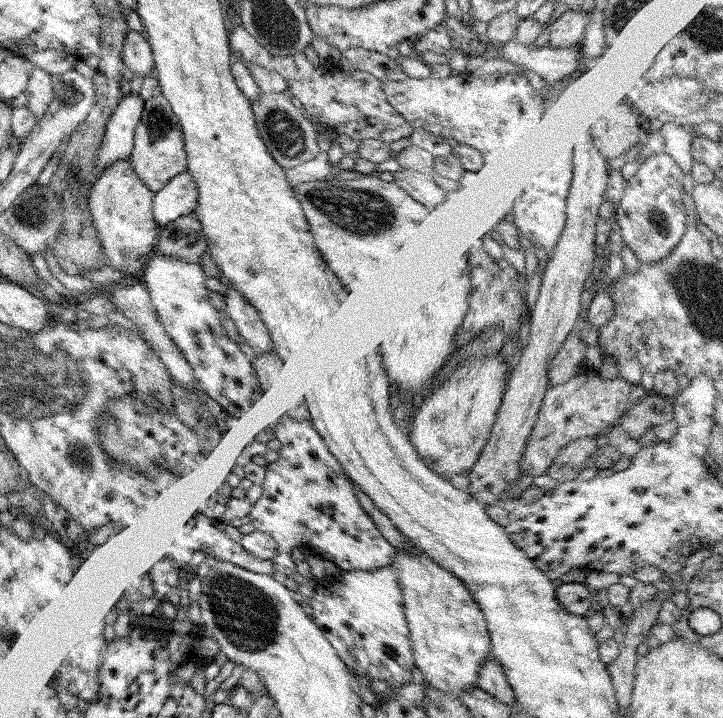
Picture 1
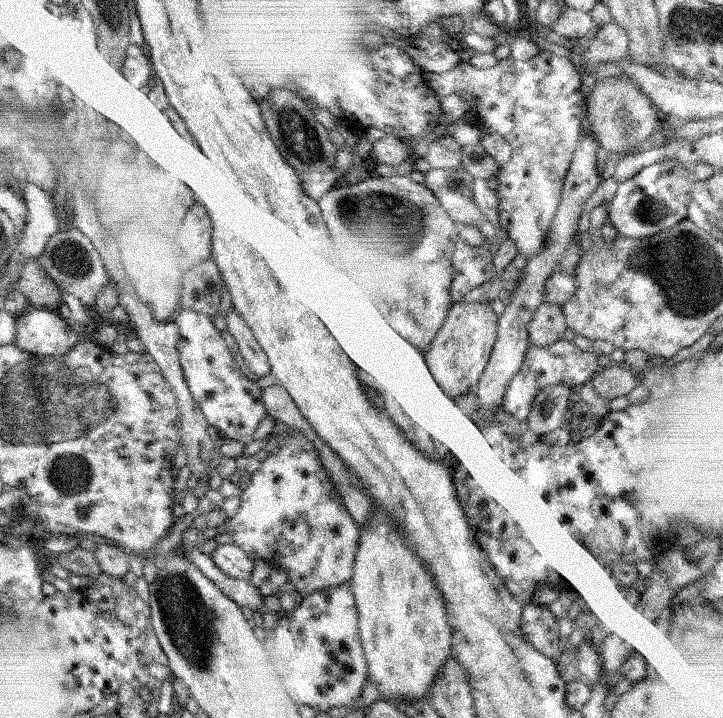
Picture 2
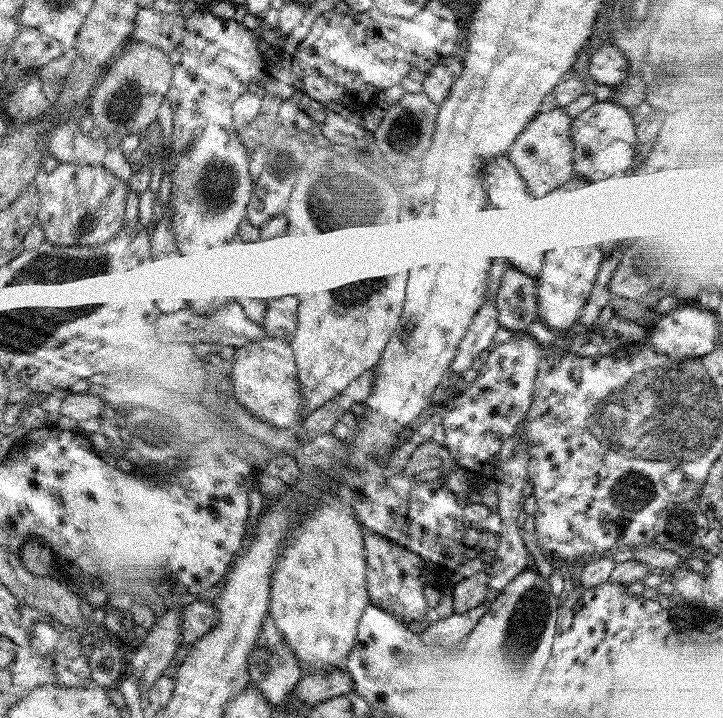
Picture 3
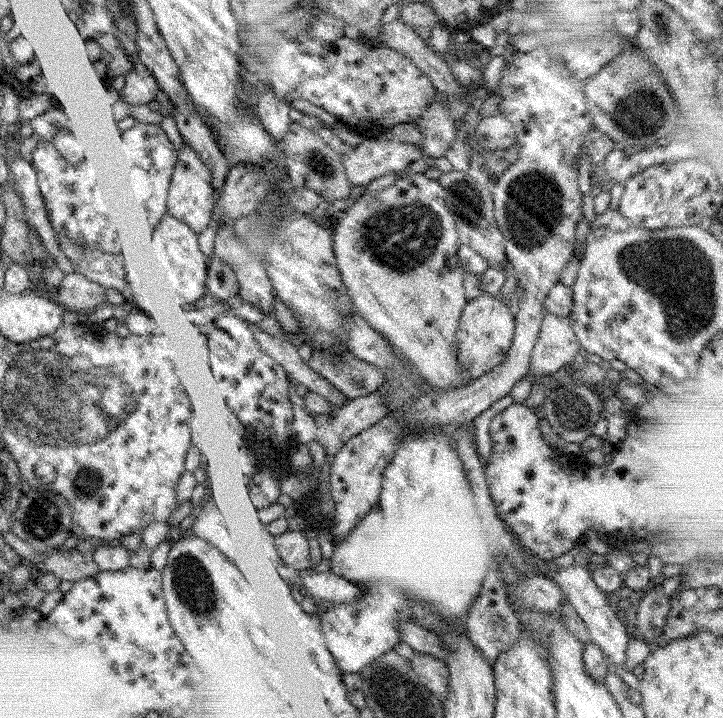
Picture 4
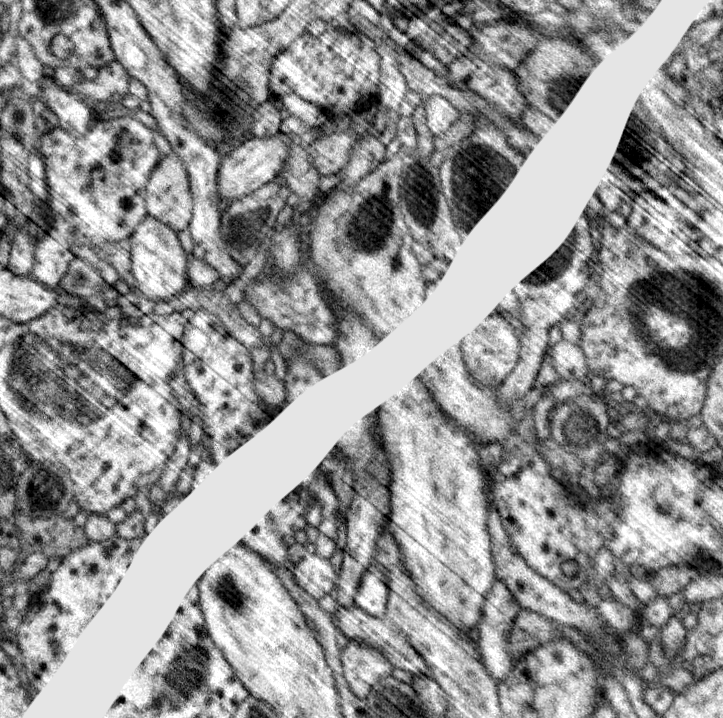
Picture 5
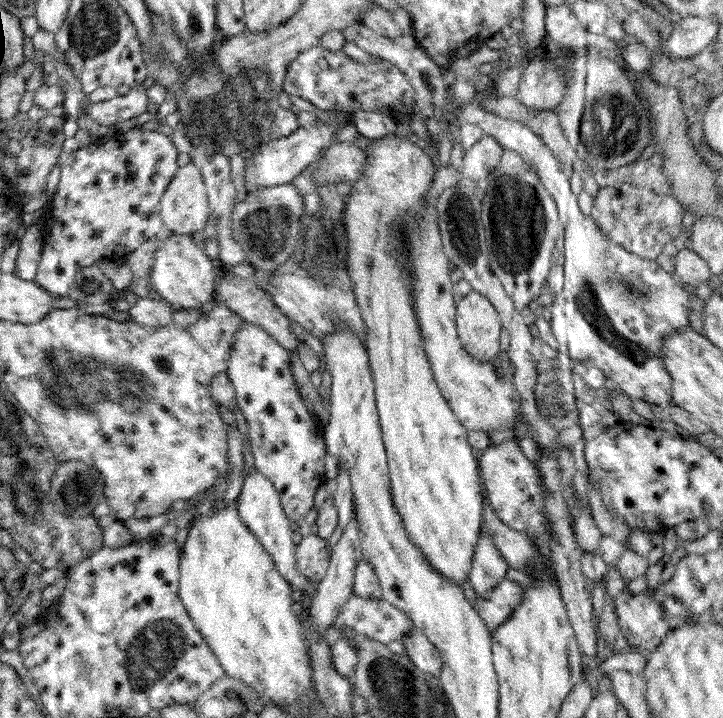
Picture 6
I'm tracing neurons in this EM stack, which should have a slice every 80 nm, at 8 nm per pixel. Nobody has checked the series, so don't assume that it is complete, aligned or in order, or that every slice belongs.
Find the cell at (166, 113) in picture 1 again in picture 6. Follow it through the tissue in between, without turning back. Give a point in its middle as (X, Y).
(185, 203)

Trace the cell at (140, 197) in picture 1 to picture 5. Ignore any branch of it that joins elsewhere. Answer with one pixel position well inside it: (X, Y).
(161, 269)

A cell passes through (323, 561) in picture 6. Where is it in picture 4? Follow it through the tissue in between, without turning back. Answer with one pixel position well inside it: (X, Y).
(293, 547)

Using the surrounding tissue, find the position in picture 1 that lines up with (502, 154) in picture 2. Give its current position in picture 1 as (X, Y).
(473, 156)

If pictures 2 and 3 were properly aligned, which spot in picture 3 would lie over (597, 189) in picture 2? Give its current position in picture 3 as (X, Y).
(143, 181)

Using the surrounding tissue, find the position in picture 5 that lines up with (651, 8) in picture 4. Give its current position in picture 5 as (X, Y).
(592, 3)

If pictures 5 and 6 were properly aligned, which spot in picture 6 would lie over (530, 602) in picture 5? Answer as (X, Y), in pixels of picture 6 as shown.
(513, 567)

